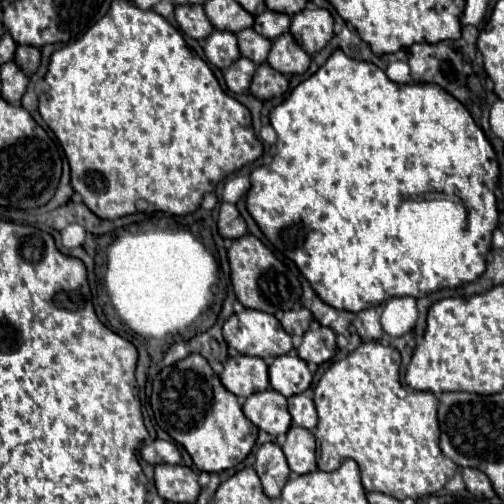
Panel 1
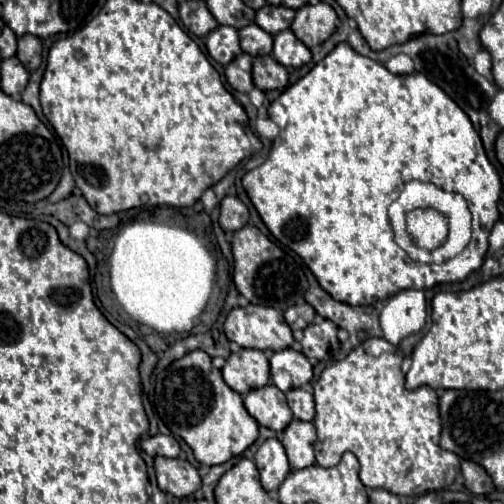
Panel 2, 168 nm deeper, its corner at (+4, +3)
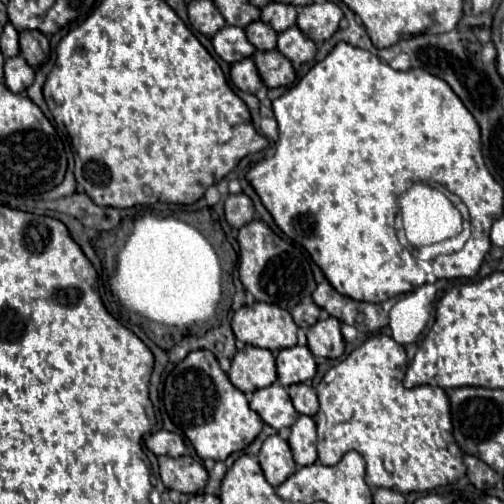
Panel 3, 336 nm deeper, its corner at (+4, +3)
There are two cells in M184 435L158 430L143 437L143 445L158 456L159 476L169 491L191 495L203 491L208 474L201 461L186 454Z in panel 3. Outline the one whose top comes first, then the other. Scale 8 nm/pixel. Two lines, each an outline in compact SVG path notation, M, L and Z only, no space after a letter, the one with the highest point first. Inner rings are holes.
M158 430L143 437L143 445L156 456L183 456L186 454L184 435L168 432L168 430Z
M158 456L159 476L169 491L191 495L203 491L208 483L208 474L201 461L192 456Z

